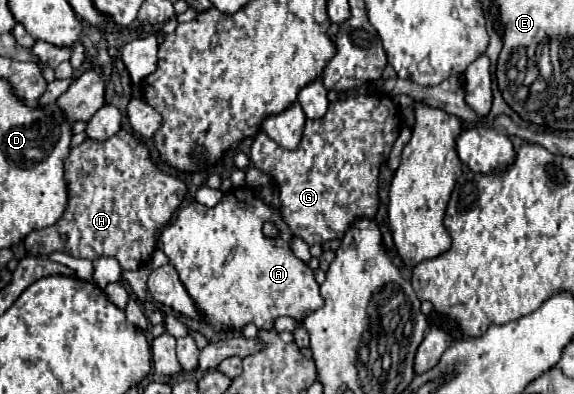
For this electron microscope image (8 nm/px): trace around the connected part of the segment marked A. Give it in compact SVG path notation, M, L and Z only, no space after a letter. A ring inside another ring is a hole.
M240 185L226 193L216 207L206 207L198 201L184 205L178 211L176 219L158 235L158 249L166 253L170 265L178 271L180 281L194 299L196 307L204 313L204 317L216 331L242 329L246 323L254 323L258 329L272 329L272 321L276 317L292 317L296 321L302 321L306 315L324 305L312 269L308 269L306 263L294 257L290 241L292 231L282 219L282 213L256 197L248 185ZM264 221L278 225L280 235L276 239L266 239L262 235Z

